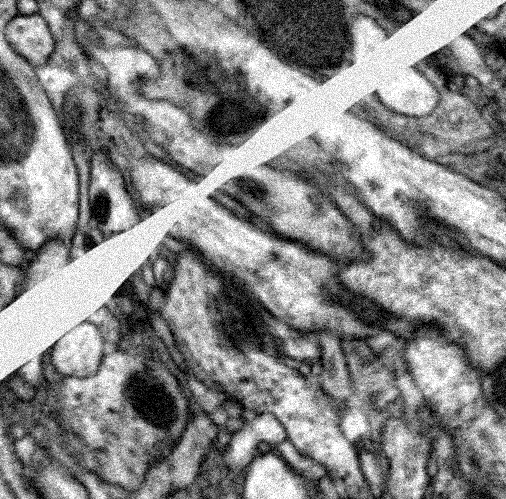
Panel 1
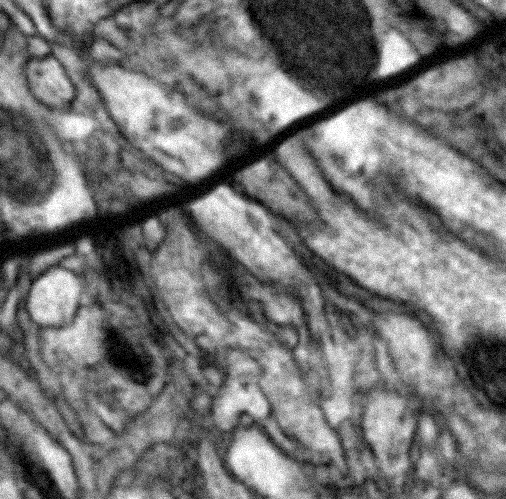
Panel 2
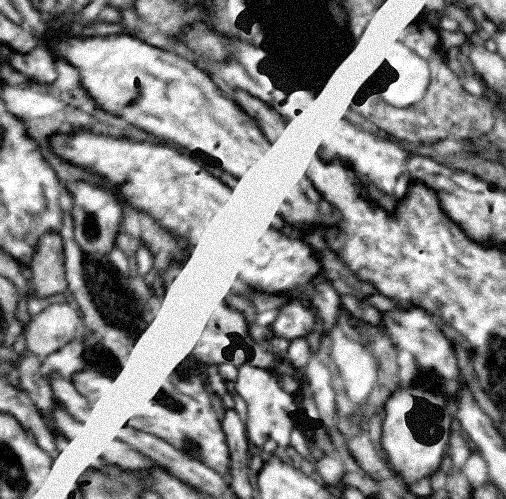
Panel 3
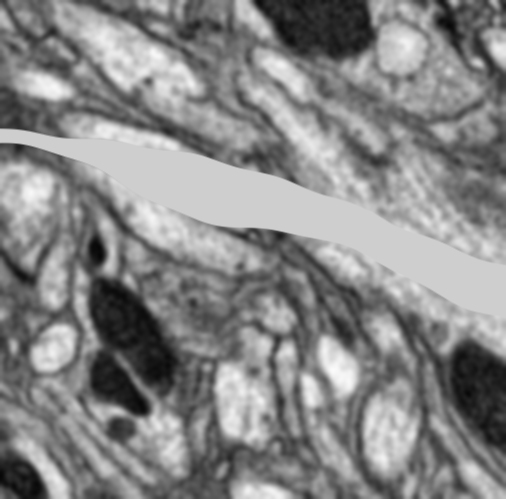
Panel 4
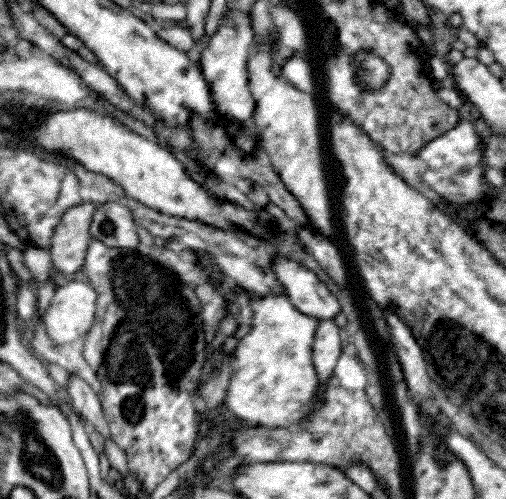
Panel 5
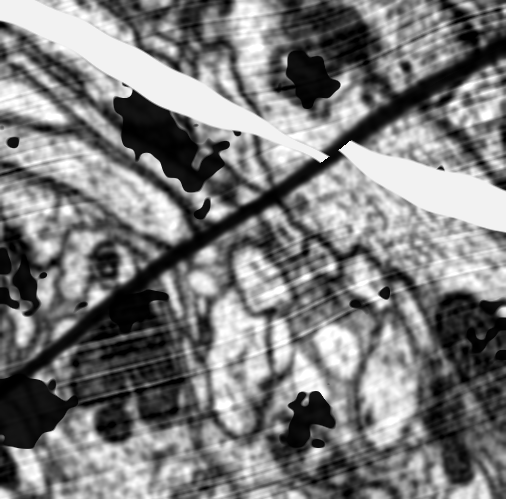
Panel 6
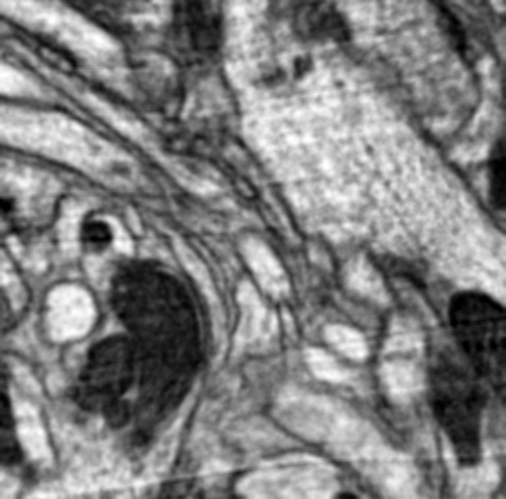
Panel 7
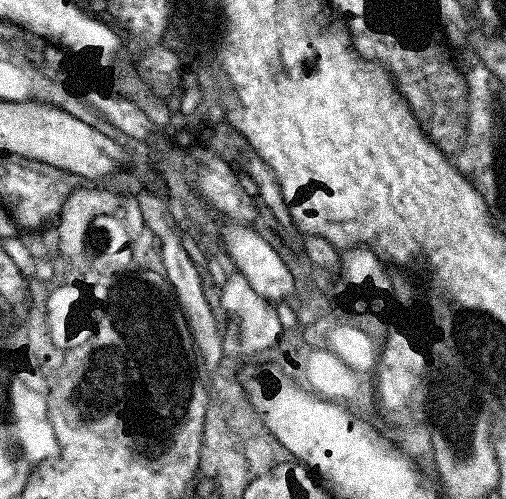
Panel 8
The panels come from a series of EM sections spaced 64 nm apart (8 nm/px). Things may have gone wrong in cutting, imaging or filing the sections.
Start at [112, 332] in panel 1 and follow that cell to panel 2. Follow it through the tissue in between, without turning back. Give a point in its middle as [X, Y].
[72, 263]

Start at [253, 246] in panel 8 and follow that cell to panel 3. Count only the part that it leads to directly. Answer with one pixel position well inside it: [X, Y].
[295, 322]

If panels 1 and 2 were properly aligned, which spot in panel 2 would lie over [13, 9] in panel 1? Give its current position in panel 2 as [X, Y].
[26, 51]

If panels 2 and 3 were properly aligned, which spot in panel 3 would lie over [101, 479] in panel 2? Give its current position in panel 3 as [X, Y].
[120, 496]

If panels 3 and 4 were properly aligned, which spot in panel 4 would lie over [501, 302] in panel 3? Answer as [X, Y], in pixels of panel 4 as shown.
[472, 323]

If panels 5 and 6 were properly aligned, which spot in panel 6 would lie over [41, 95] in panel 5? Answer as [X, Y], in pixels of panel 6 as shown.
[29, 119]

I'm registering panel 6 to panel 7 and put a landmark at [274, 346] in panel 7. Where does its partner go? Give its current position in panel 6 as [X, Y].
[262, 360]

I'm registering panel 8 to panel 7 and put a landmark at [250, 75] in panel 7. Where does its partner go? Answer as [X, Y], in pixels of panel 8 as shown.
[253, 70]

